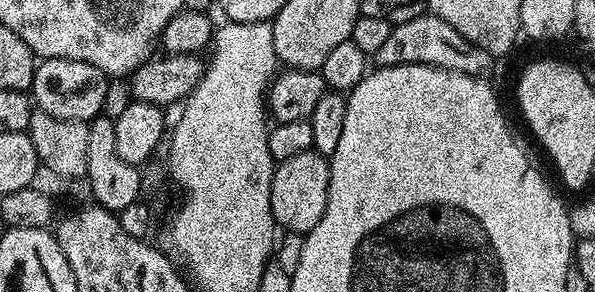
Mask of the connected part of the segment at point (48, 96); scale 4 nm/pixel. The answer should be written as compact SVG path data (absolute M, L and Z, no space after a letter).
M45 57L34 71L30 100L39 112L54 115L54 119L89 122L103 114L102 102L106 99L109 80L109 74L85 61Z

